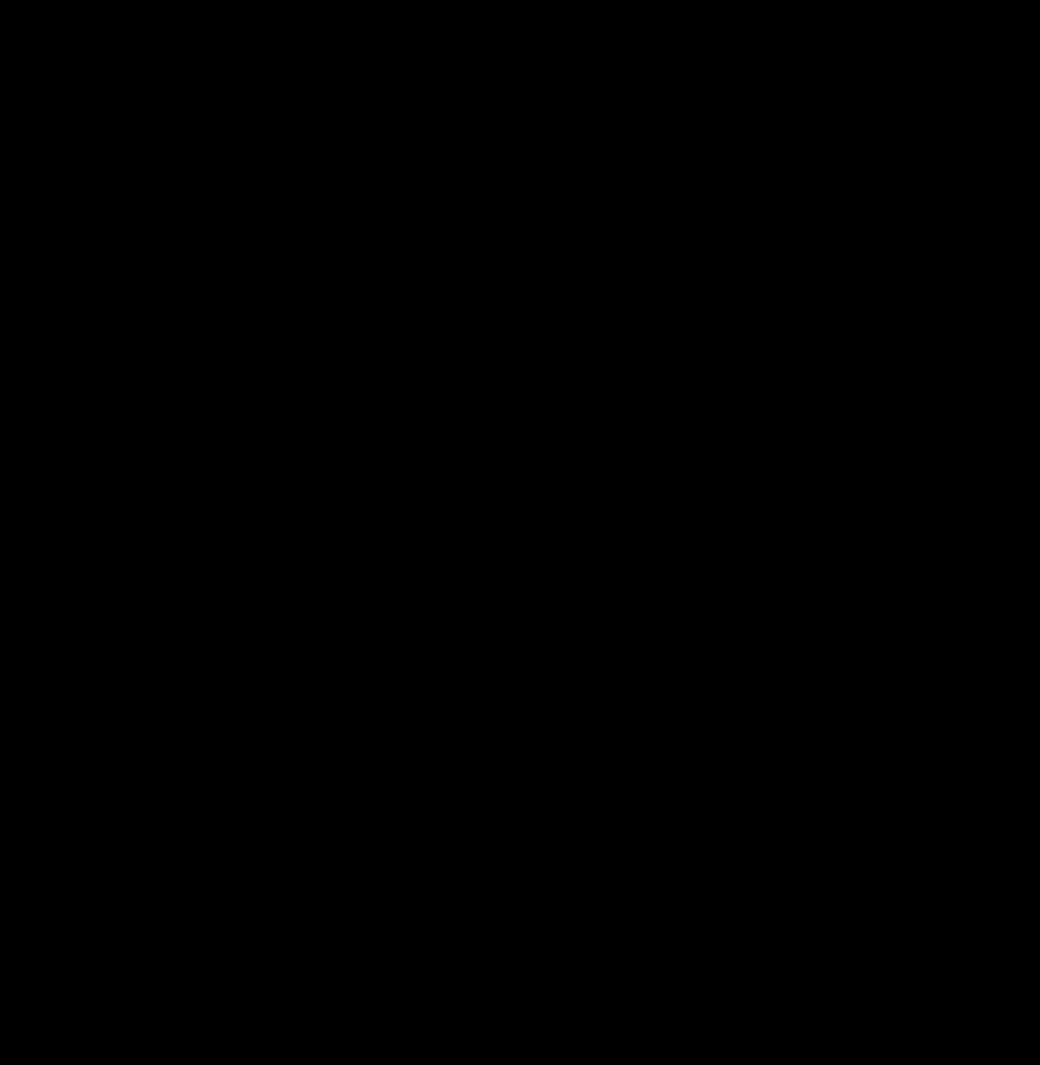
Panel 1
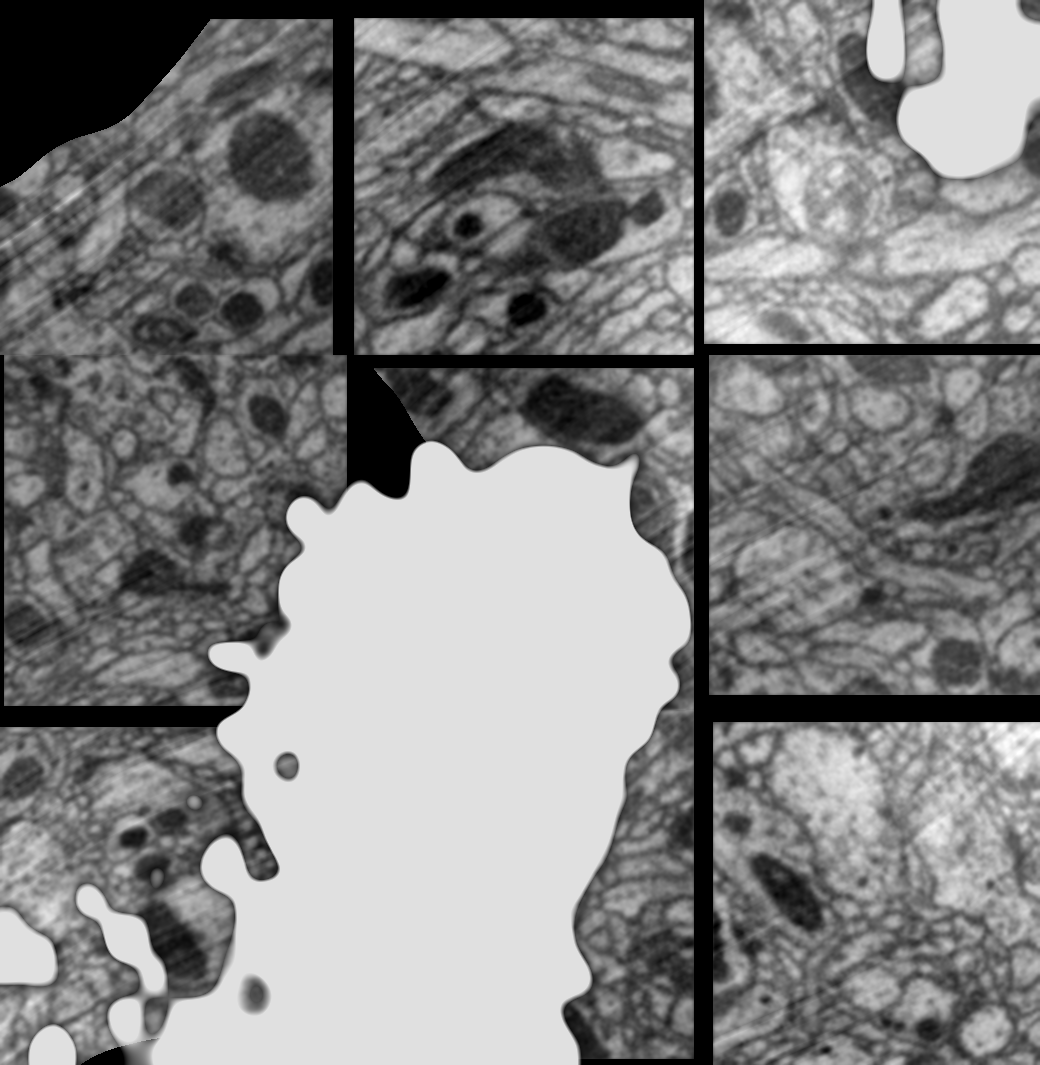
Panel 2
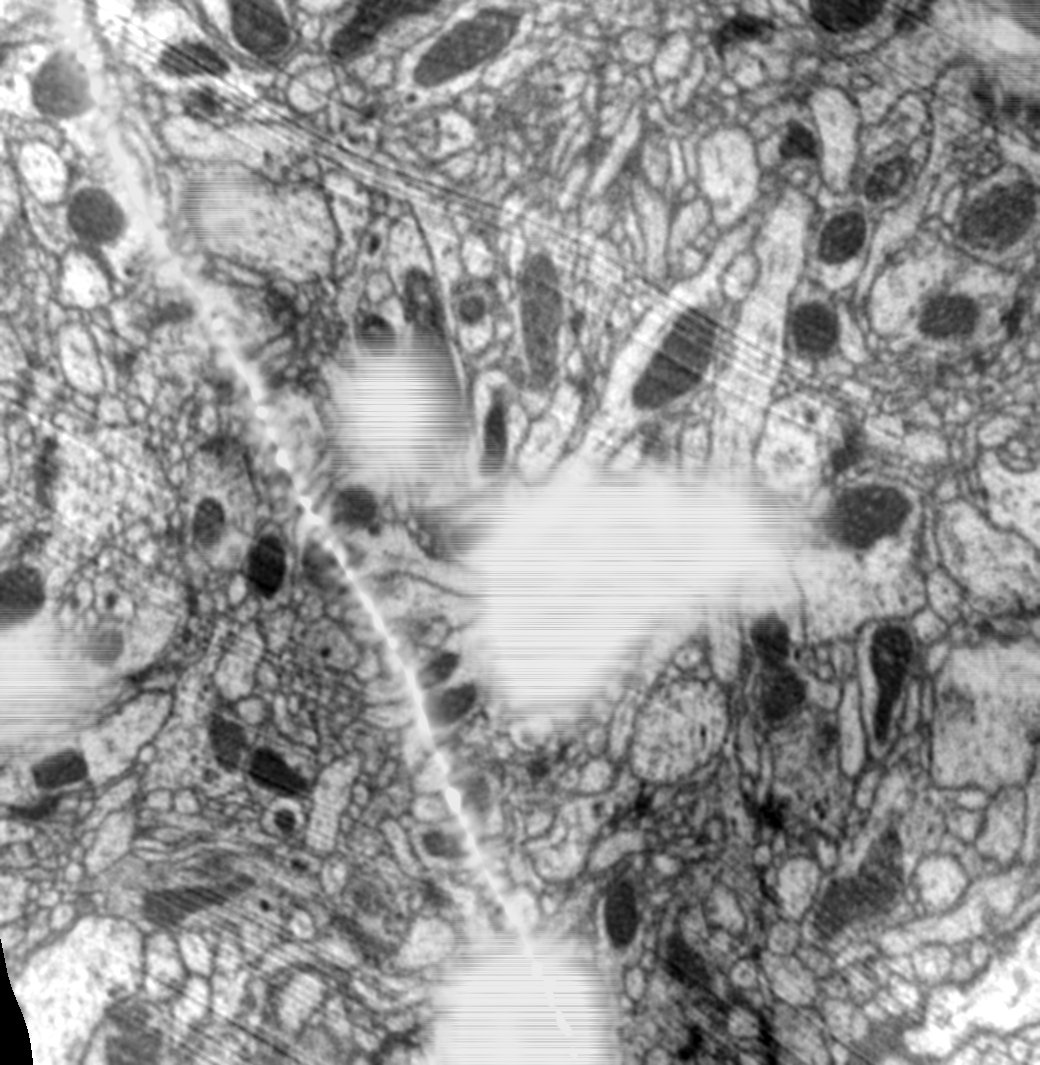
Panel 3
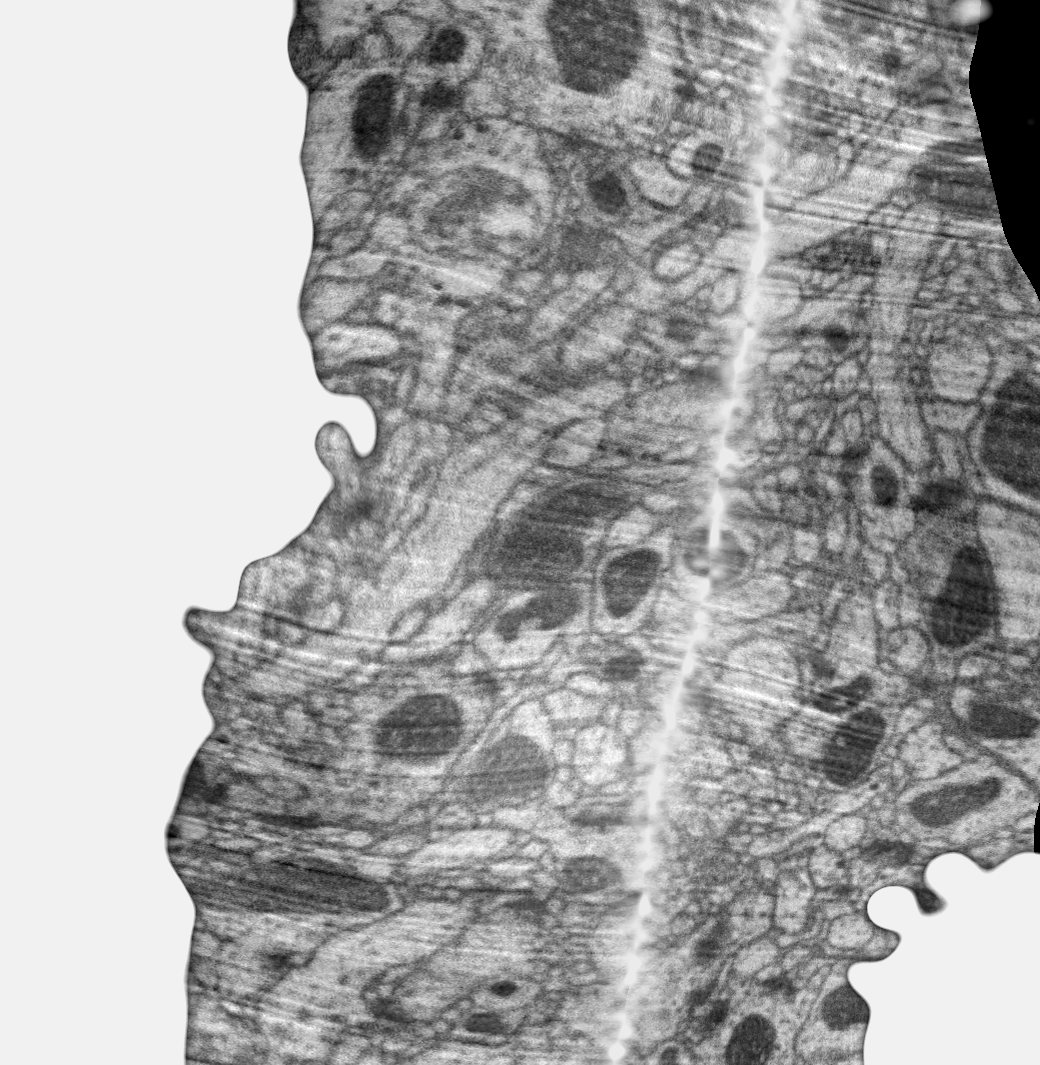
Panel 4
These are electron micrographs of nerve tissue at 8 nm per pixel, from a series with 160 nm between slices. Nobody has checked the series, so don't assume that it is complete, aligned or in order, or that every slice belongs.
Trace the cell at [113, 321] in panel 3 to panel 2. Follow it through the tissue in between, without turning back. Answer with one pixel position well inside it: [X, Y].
[1028, 966]

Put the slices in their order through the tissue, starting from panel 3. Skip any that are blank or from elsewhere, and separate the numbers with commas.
3, 2, 4

